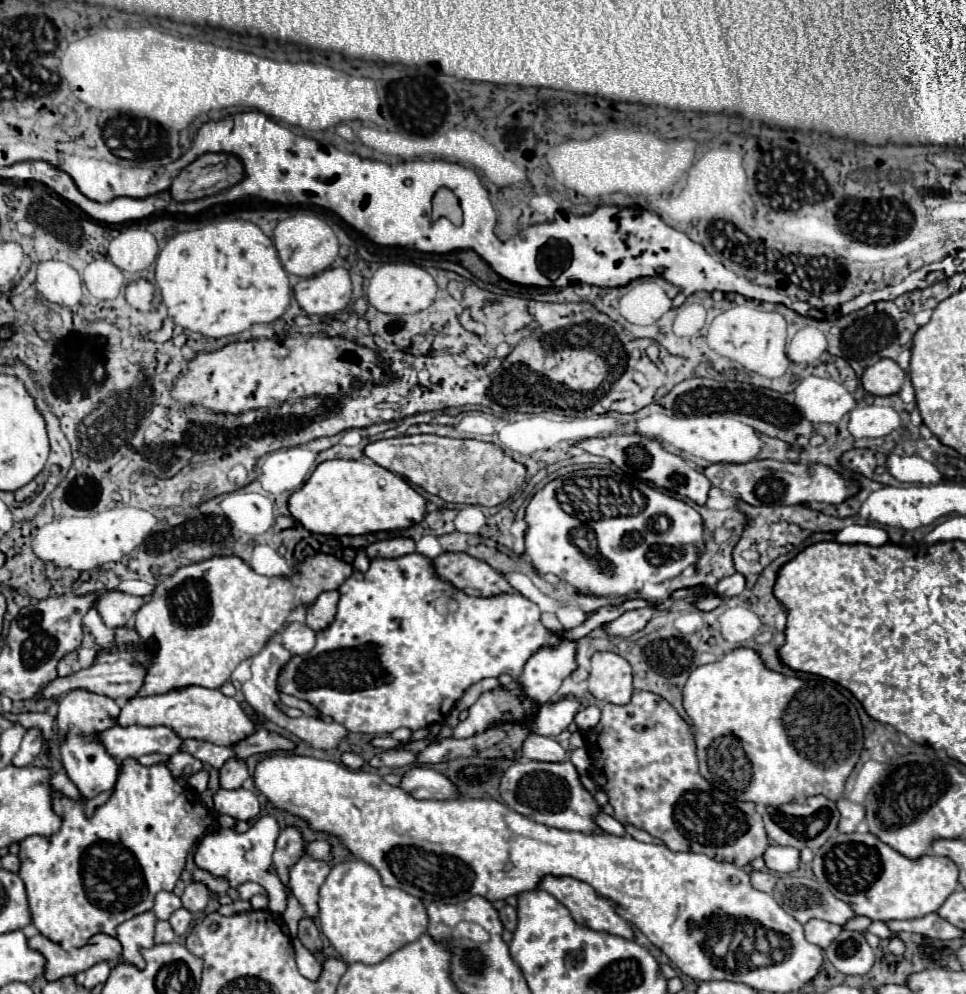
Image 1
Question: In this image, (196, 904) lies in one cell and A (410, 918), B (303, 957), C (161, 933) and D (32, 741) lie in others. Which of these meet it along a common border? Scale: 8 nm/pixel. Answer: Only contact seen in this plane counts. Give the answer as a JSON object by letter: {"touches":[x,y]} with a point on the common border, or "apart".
{"A":"apart","B":"apart","C":"apart","D":"apart"}

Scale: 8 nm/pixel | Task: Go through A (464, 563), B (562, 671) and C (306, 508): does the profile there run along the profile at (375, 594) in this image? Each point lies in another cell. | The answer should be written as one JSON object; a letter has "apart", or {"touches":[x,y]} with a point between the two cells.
{"A":{"touches":[462,590]},"B":{"touches":[535,652]},"C":"apart"}

